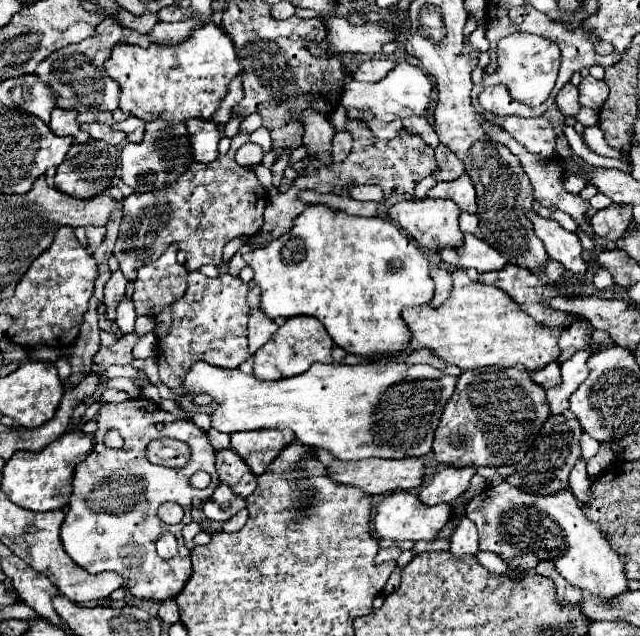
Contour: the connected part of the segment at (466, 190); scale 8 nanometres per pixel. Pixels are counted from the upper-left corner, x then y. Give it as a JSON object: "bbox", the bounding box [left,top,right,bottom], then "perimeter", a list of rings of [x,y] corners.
{"bbox":[427,174,477,212],"perimeter":[[[461,174],[457,180],[451,182],[439,182],[437,186],[433,186],[427,192],[429,198],[449,198],[453,200],[461,210],[467,212],[475,212],[477,204],[475,204],[475,188],[469,180],[467,174]]]}

